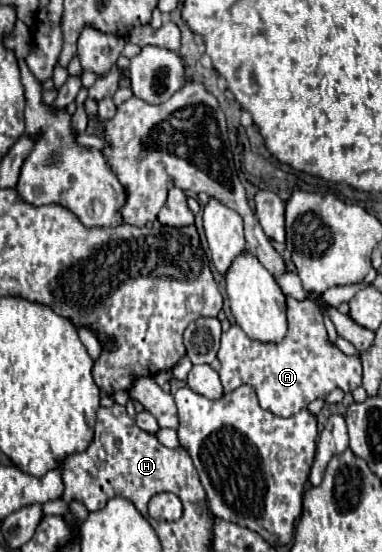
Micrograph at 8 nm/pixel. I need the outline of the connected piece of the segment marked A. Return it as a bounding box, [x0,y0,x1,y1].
[219,299,361,417]

